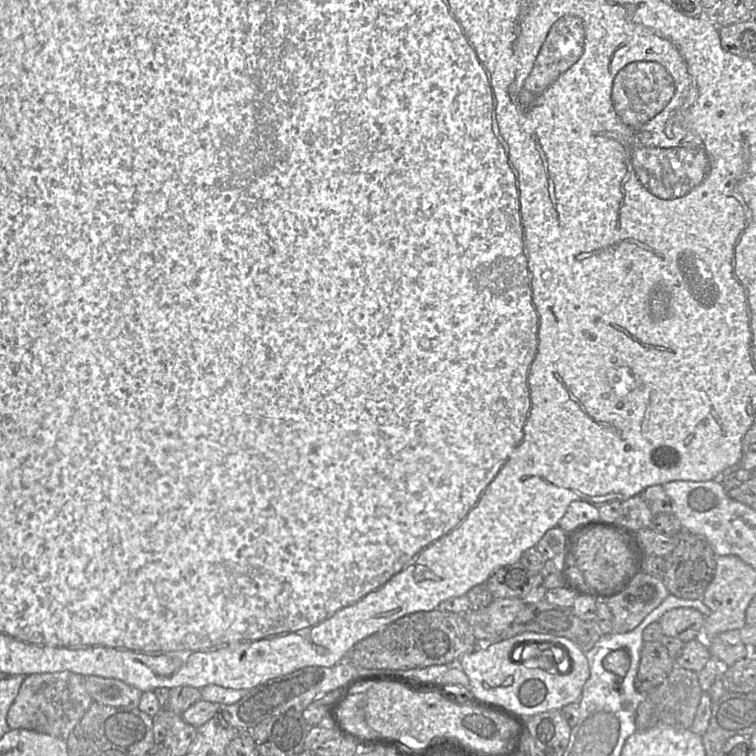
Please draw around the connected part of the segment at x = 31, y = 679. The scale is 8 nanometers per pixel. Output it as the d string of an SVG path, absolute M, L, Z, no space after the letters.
M72 672L37 673L25 676L7 713L10 729L27 729L66 739L93 703L83 686L83 676Z

